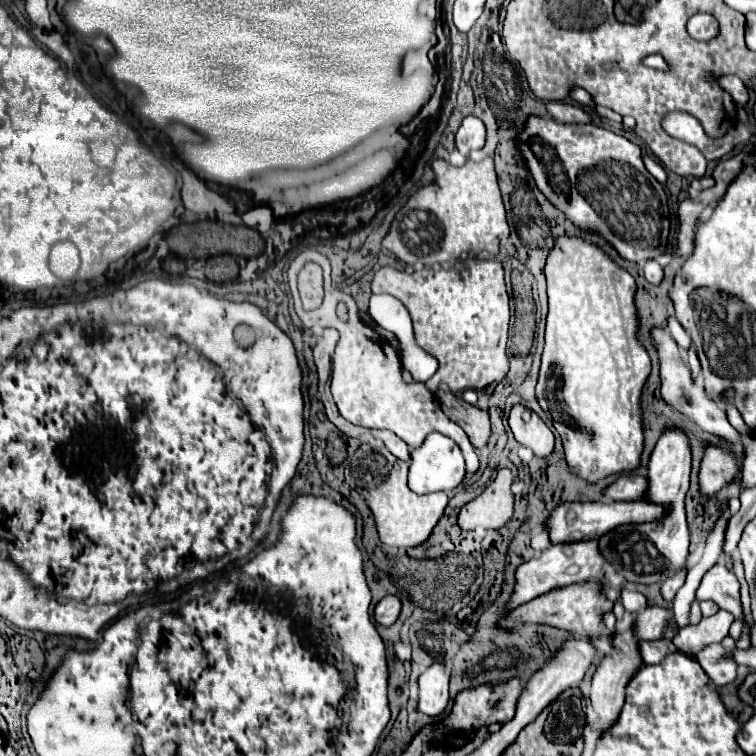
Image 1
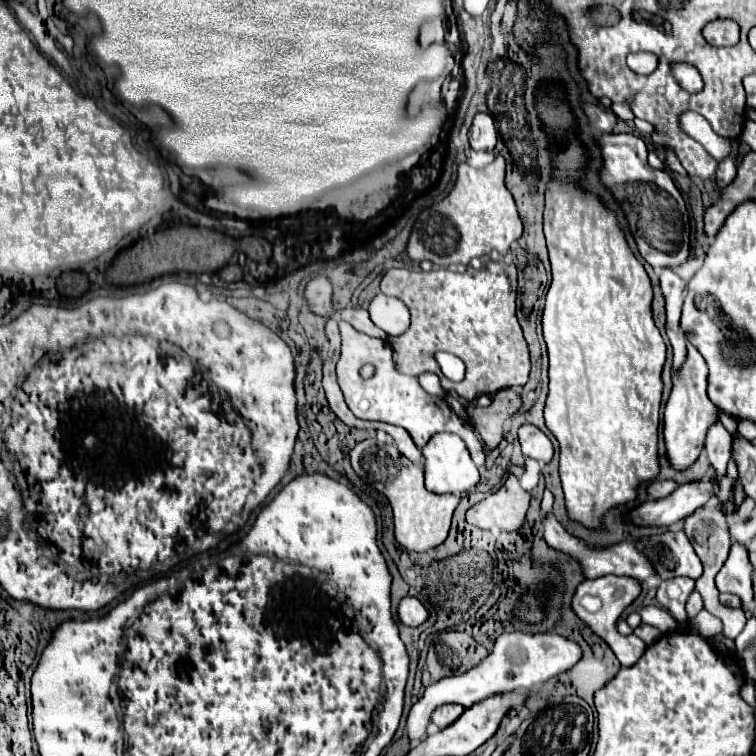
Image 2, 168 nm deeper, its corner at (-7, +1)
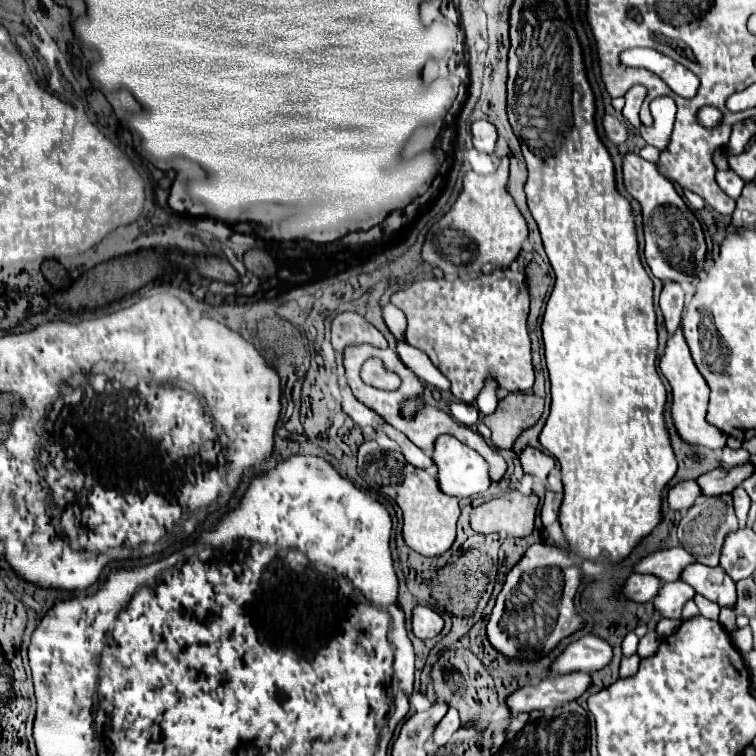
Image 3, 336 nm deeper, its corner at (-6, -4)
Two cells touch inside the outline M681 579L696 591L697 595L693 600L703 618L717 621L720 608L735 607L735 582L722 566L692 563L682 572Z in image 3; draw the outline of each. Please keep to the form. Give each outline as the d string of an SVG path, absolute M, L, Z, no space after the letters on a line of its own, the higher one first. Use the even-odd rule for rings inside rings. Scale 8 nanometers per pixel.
M692 563L682 572L681 579L690 584L697 595L718 603L718 607L735 607L737 602L735 582L726 574L722 566Z
M695 595L694 596L694 603L698 606L700 610L700 615L703 618L710 619L710 620L718 620L718 616L720 614L720 607L718 607L718 603L714 603L707 598L704 598L702 595Z

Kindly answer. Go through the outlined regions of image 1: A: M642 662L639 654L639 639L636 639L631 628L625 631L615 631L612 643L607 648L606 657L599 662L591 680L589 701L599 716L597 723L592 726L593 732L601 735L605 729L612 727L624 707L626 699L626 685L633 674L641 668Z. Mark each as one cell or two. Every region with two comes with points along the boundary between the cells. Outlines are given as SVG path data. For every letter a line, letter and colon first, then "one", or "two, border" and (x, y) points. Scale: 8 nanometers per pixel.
A: one

